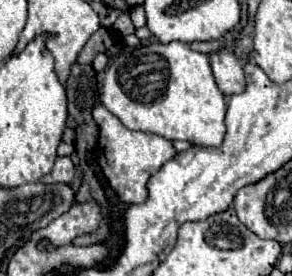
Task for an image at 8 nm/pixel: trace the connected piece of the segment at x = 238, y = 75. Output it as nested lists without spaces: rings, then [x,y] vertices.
[[[227,48],[211,54],[209,62],[213,68],[215,82],[225,96],[239,94],[245,90],[245,72],[243,72],[241,60],[233,56]]]

